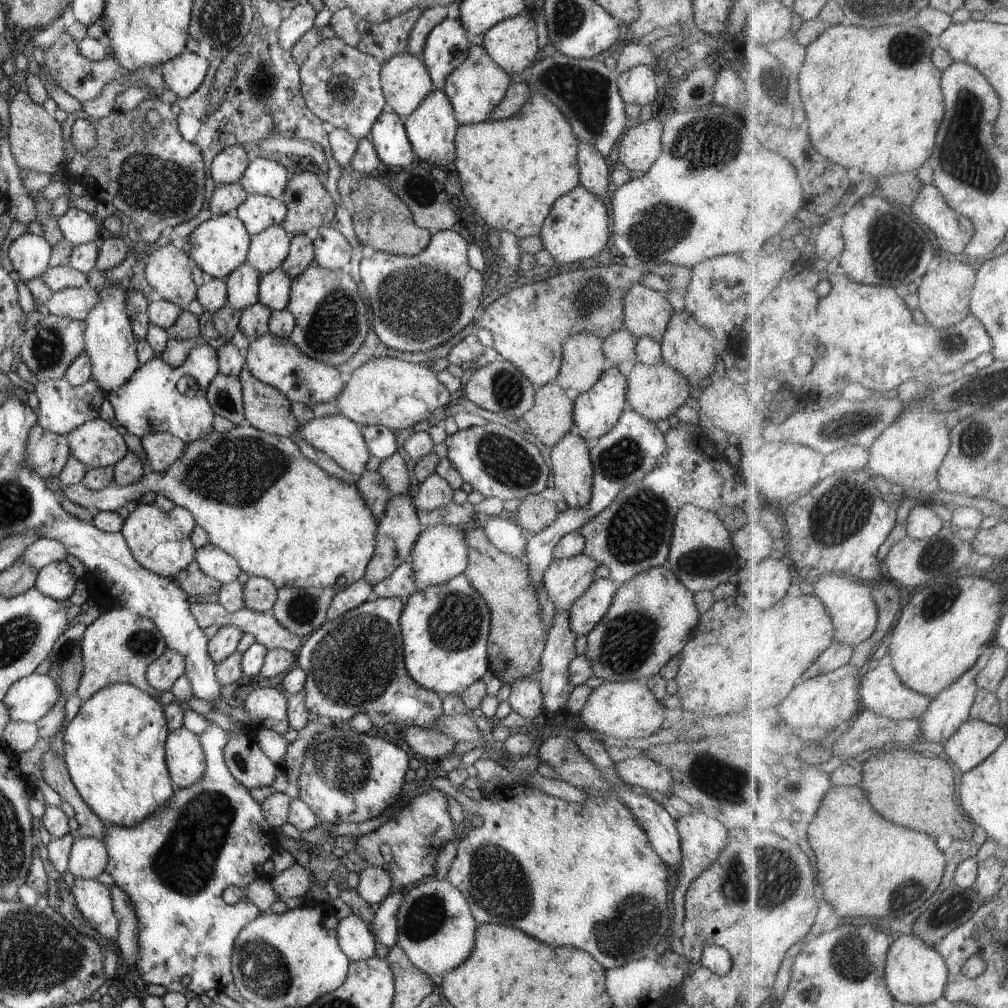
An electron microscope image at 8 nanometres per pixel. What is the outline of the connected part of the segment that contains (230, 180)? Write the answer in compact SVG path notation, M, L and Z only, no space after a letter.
M230 145L214 156L210 164L210 176L219 185L238 183L251 159L252 156L248 158L242 146Z

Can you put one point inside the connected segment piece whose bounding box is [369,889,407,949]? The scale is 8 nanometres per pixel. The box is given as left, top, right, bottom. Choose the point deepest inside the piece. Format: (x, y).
(384, 928)

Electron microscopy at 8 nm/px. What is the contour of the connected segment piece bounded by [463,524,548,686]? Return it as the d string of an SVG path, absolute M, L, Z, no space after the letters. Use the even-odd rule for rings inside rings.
M472 524L465 528L469 561L463 573L472 588L476 588L476 592L488 604L491 616L487 638L489 675L509 686L522 677L537 677L548 628L543 624L536 591L529 580L527 564L492 546L484 530Z

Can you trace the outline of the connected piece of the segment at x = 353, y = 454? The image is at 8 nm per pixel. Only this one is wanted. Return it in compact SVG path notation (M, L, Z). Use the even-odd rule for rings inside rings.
M336 413L335 415L325 417L315 416L310 422L299 426L297 432L302 440L328 454L340 468L344 468L344 472L359 477L361 474L364 474L366 464L372 456L366 440L362 436L361 429L358 423L352 422L352 420L342 416L340 413Z

